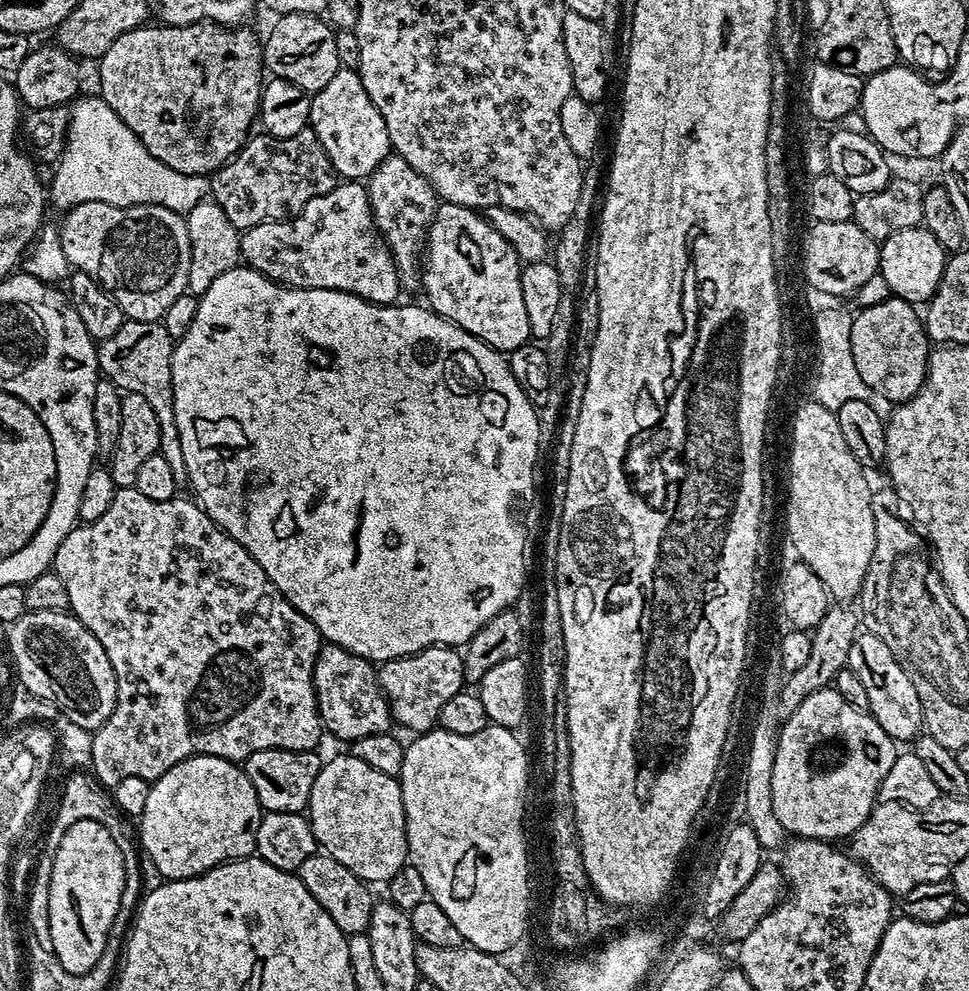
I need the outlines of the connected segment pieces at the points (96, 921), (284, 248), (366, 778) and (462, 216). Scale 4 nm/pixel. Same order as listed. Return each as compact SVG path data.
M79 820L71 824L66 834L62 834L62 842L54 845L48 895L51 949L58 962L62 962L62 970L70 970L70 974L86 974L94 970L110 943L108 931L117 927L116 915L122 902L123 889L124 859L122 850L118 850L115 835L95 820Z
M360 182L337 183L336 188L330 190L330 194L322 194L318 198L310 198L310 202L306 202L306 206L300 213L293 216L290 220L275 220L274 222L259 224L253 228L243 229L240 234L240 259L247 267L258 270L263 276L270 277L271 280L276 281L278 284L286 284L289 288L325 288L326 290L349 292L355 296L361 296L363 300L369 300L372 304L395 304L401 299L400 283L402 283L402 277L396 270L396 263L392 257L392 252L388 248L388 243L384 241L384 237L381 236L380 231L376 228L367 187Z
M344 754L321 763L318 778L314 778L314 790L310 790L306 815L317 845L369 885L387 885L388 880L394 878L394 874L398 874L404 864L409 863L406 810L402 802L400 781L390 774L382 774L382 770L374 770L374 766L362 762L362 758Z
M441 203L428 227L428 239L422 253L422 276L424 292L428 295L427 307L439 316L457 324L462 330L474 334L495 352L507 354L518 350L518 346L529 343L532 331L526 318L526 306L522 302L522 261L520 255L486 222L486 218L475 208L461 204Z

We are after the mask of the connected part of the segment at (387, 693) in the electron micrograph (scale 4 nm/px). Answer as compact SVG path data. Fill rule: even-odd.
M436 644L433 648L402 658L383 661L379 665L378 675L380 691L388 699L393 721L409 728L412 734L431 732L437 727L442 706L446 706L446 701L466 688L463 655L455 647L443 644Z

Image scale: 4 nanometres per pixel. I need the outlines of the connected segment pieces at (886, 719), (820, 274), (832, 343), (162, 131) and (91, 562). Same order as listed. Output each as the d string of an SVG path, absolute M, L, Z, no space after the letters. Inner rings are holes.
M864 630L854 638L854 646L850 646L848 667L854 674L858 674L858 682L866 686L868 699L867 711L886 730L890 739L897 742L912 742L925 731L924 707L920 701L918 690L914 690L914 682L902 670L902 666L894 658L890 646L882 642L873 632Z
M815 222L812 229L804 236L804 264L802 263L802 276L807 287L824 296L851 297L862 286L862 282L870 282L880 271L880 244L866 230L862 230L855 222Z
M824 308L816 316L816 328L814 334L818 338L818 367L812 374L812 396L815 403L826 406L828 410L836 413L846 402L852 400L866 401L873 406L874 414L885 420L892 416L895 403L878 394L877 391L866 386L862 376L858 374L858 368L854 365L854 354L850 345L850 330L852 329L851 311L844 308Z
M207 22L190 26L174 26L173 28L148 27L141 26L122 34L122 38L118 38L118 42L114 42L114 46L110 46L110 50L106 50L106 54L100 57L98 61L98 67L100 67L98 95L108 103L110 110L114 110L114 114L118 114L118 118L122 118L122 122L126 122L126 126L130 126L130 130L142 142L142 146L146 146L146 150L150 150L150 154L154 154L154 158L158 158L158 162L170 166L170 170L178 170L178 174L211 177L212 173L217 172L223 164L227 164L239 152L244 141L249 139L248 127L254 124L260 111L260 90L266 80L261 37L256 37L251 32L251 27L248 26L224 28L221 24Z
M135 487L117 488L114 502L110 502L110 510L106 510L102 518L89 524L77 523L75 528L68 531L66 538L62 538L62 546L58 546L52 559L51 571L62 578L66 594L70 594L68 607L72 615L80 619L82 626L86 626L86 630L90 630L98 642L102 642L102 650L106 650L106 658L110 658L110 666L116 675L114 710L102 727L92 732L93 758L90 768L101 785L114 786L122 782L122 778L142 778L151 782L166 774L166 770L178 762L192 756L217 756L223 760L243 762L258 750L277 748L311 752L317 747L316 743L322 737L322 725L314 694L314 662L322 643L320 632L280 593L278 586L270 582L266 570L258 566L255 558L237 540L226 535L195 499L154 502L154 498L138 494Z

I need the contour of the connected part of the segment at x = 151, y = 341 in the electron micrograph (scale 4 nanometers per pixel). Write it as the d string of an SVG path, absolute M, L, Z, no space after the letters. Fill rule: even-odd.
M125 319L122 326L118 326L118 330L114 330L114 334L110 334L110 338L99 341L96 349L96 363L99 371L102 373L103 379L112 380L119 386L121 393L133 392L134 394L142 394L142 398L146 398L146 402L150 402L150 407L154 409L154 418L158 418L158 434L160 435L160 450L162 458L166 458L166 463L170 465L170 471L174 474L174 482L177 486L188 484L188 471L186 470L186 458L182 458L182 438L178 438L178 422L174 418L174 386L172 385L172 349L174 341L170 338L170 334L166 334L166 326L159 320L154 322L138 322L137 320Z

